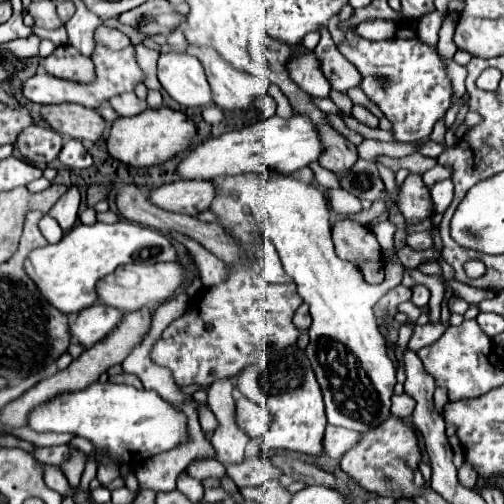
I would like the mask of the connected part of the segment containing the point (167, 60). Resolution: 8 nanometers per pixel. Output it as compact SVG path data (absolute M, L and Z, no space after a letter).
M175 52L161 54L159 56L159 82L165 88L165 92L173 100L177 100L181 106L203 108L211 104L211 88L209 88L209 82L205 80L203 64L191 54L175 54Z

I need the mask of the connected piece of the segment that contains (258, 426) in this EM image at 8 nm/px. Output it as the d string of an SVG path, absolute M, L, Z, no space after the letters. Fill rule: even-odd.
M241 398L237 400L237 424L249 434L249 436L265 436L265 432L269 430L269 424L271 424L271 416L269 412L247 400L247 398Z

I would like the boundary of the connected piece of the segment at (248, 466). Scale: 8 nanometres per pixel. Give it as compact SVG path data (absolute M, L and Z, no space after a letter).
M255 456L255 458L245 458L241 464L231 464L227 466L229 478L239 486L263 486L265 482L279 478L283 472L273 468L267 460Z

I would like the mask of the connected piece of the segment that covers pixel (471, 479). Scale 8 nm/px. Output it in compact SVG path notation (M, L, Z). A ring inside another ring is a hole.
M463 464L459 470L457 470L457 476L459 476L459 482L467 488L475 488L477 486L477 478L479 474L475 472L475 468L471 464Z

